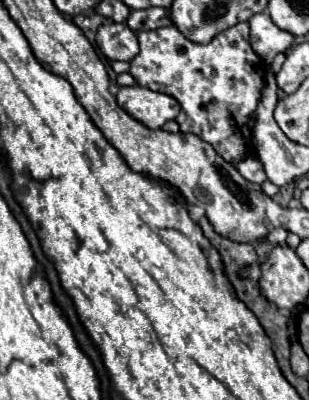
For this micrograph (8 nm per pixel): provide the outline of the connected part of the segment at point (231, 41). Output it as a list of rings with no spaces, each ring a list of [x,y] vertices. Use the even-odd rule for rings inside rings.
[[[238,22],[236,26],[216,34],[208,44],[188,40],[176,26],[138,32],[138,42],[140,54],[130,62],[130,74],[140,86],[164,92],[180,102],[180,114],[176,116],[180,132],[192,132],[202,140],[208,140],[216,148],[216,152],[228,162],[242,160],[246,154],[252,152],[250,124],[252,112],[260,100],[260,88],[264,86],[264,64],[250,46],[248,22]]]

